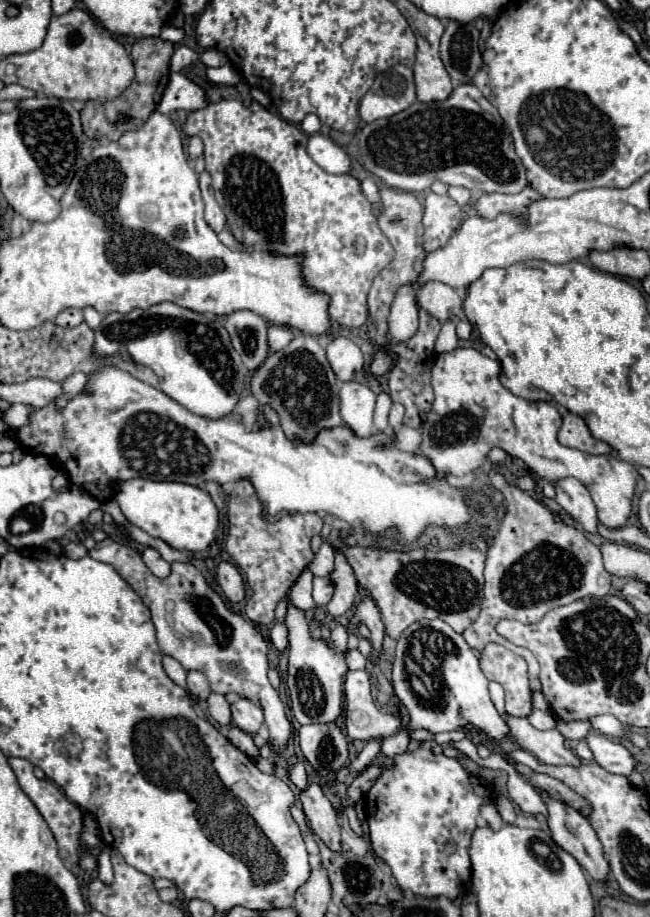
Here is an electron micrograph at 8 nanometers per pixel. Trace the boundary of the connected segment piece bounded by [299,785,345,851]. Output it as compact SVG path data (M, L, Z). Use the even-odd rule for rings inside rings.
M309 785L299 795L303 803L303 811L311 823L313 833L331 849L331 851L345 851L341 845L341 827L337 821L337 813L331 801L323 795L319 785Z

